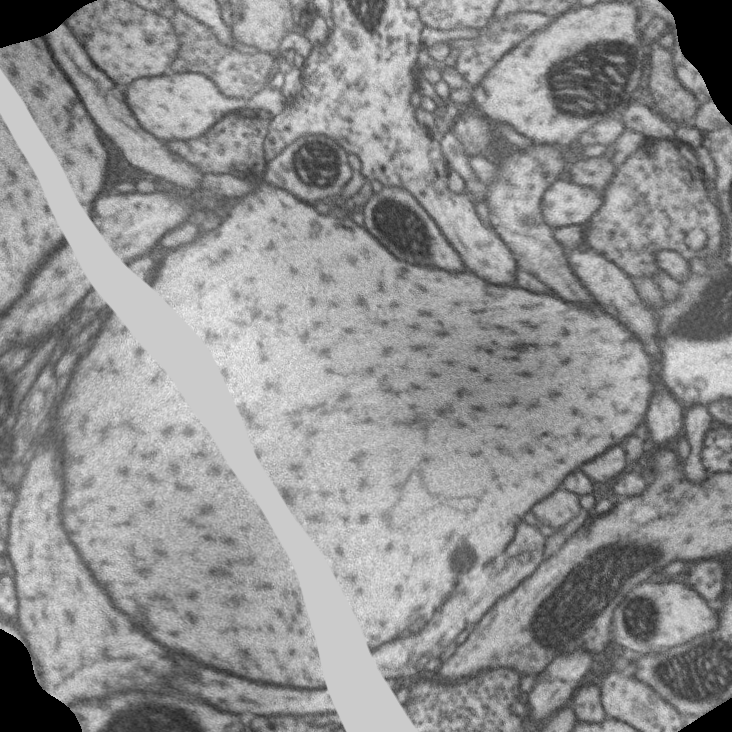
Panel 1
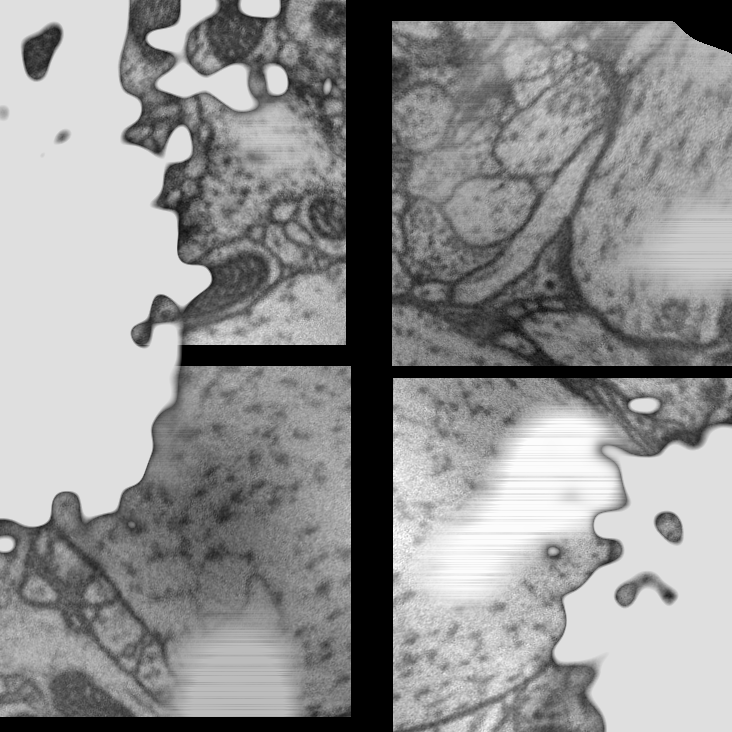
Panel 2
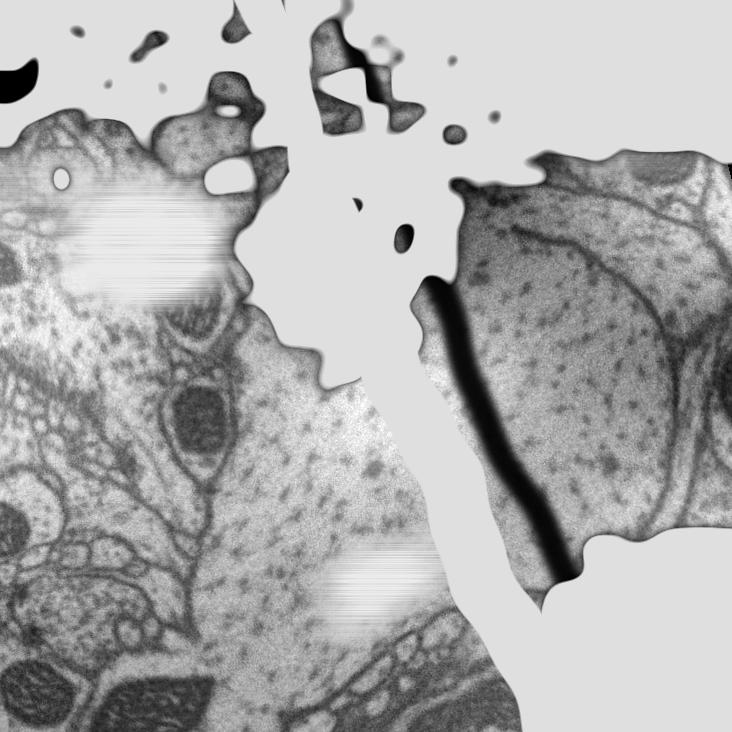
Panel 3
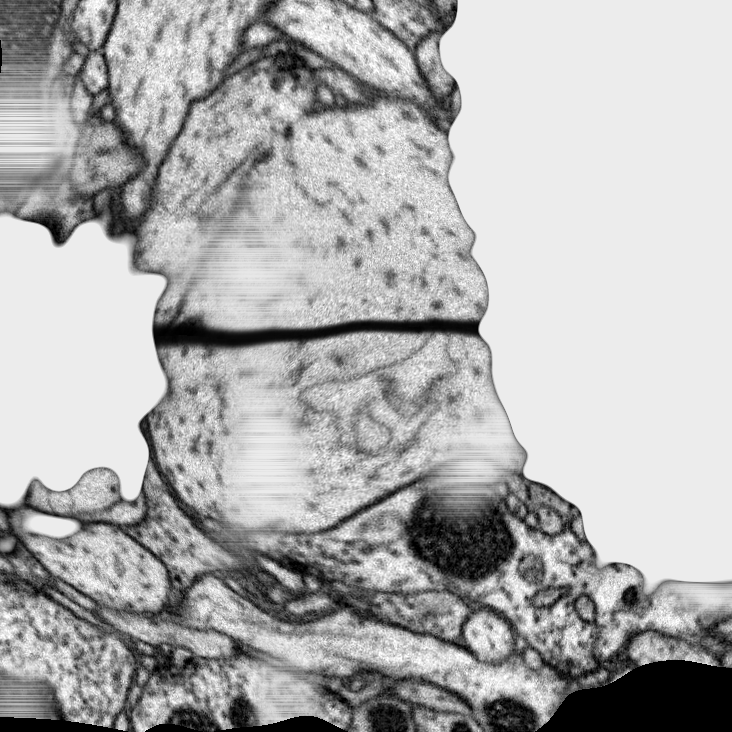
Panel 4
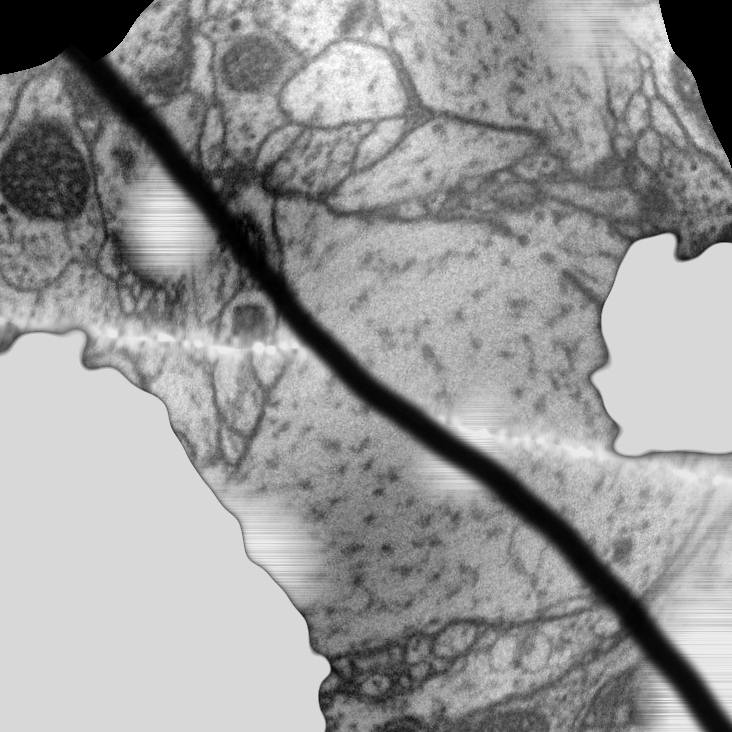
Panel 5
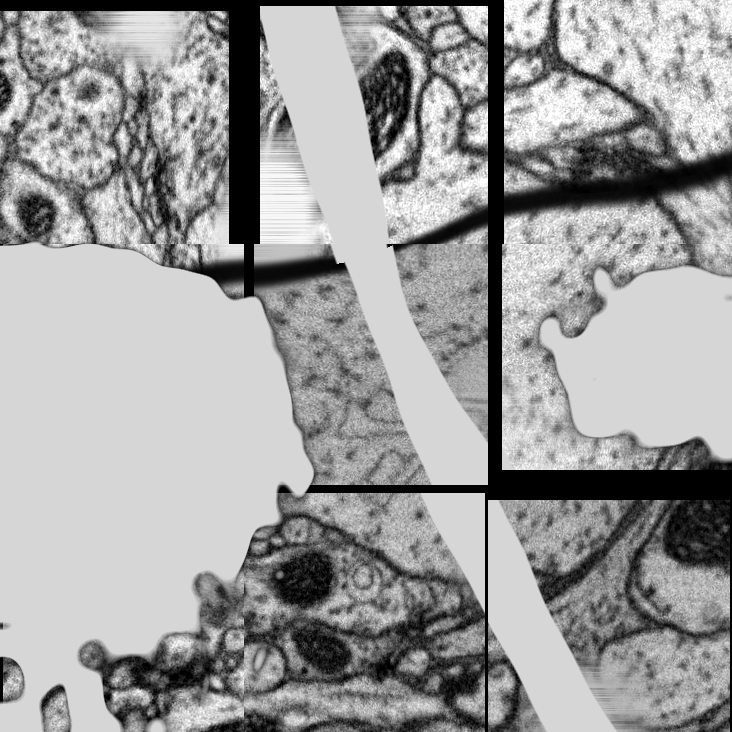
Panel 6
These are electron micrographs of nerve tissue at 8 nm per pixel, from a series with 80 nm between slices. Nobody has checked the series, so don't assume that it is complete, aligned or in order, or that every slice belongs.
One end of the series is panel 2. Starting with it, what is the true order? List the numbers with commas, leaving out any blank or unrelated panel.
2, 1, 3, 5, 6, 4

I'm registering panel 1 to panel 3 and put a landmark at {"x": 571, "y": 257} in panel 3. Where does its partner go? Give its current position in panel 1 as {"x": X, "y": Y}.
{"x": 84, "y": 511}

